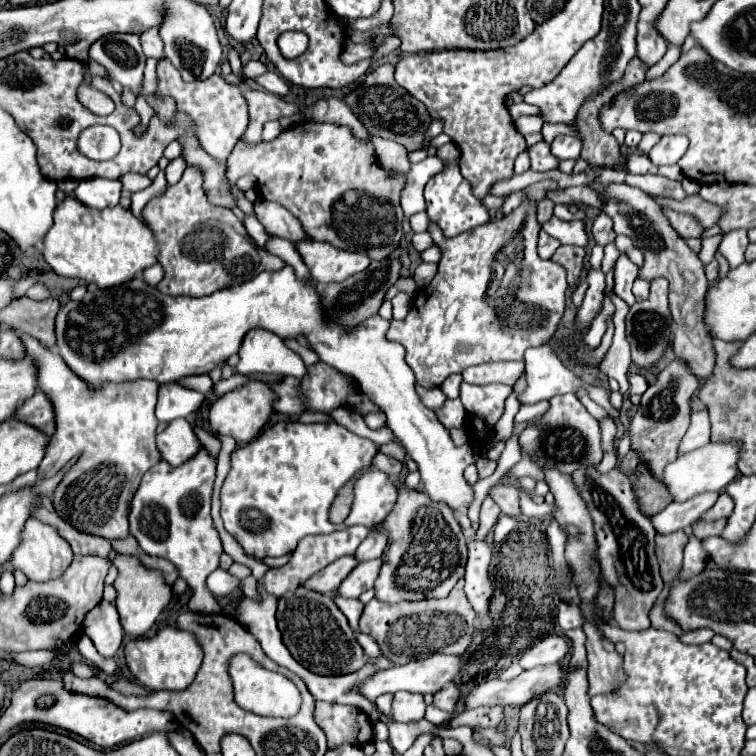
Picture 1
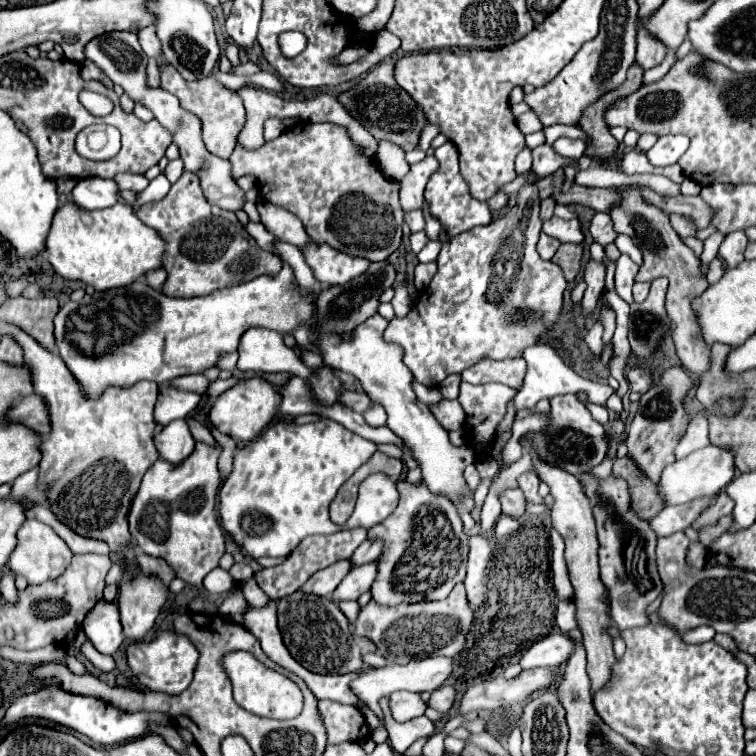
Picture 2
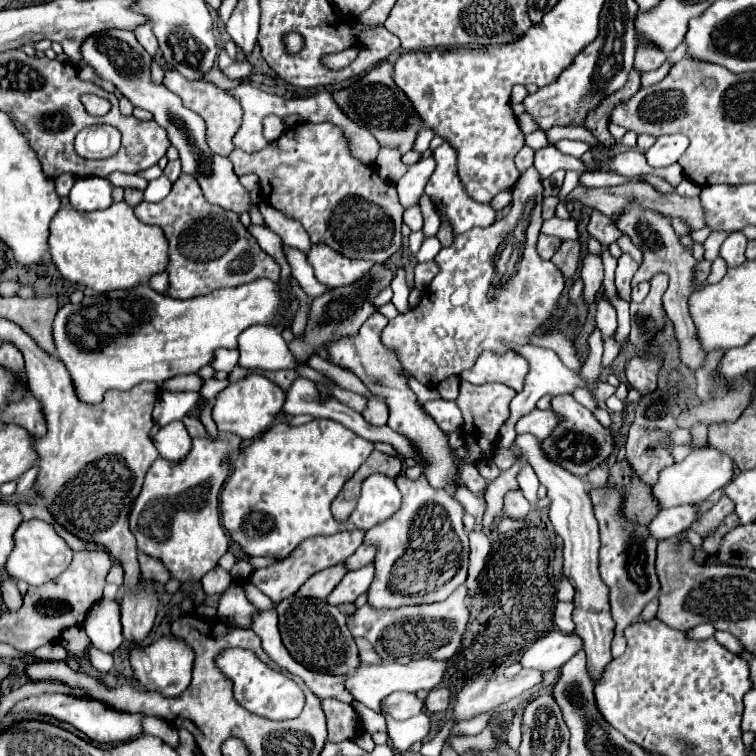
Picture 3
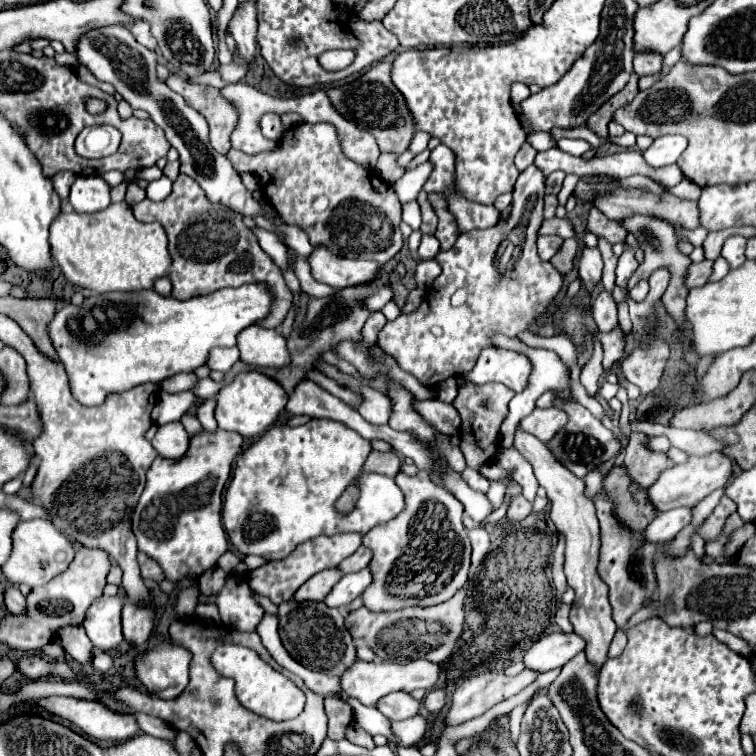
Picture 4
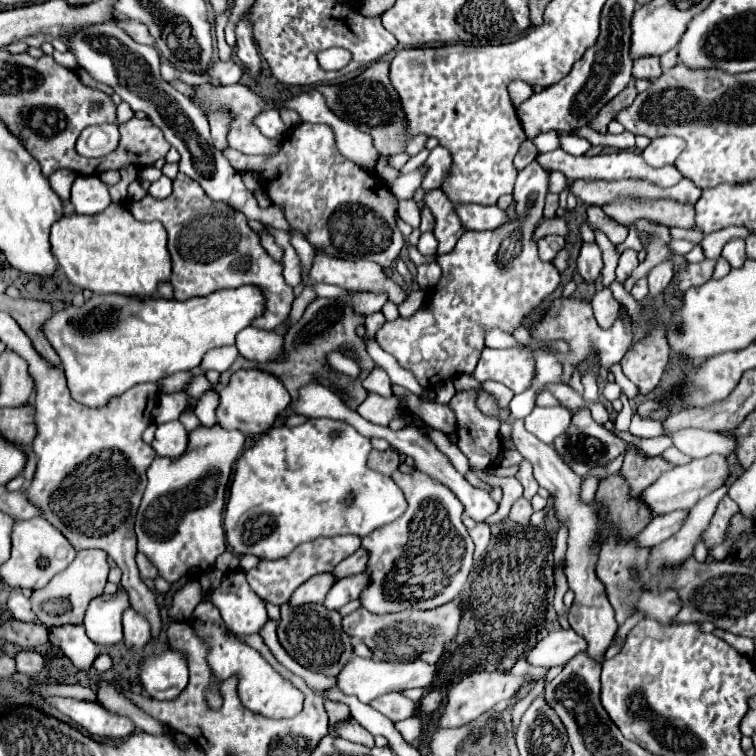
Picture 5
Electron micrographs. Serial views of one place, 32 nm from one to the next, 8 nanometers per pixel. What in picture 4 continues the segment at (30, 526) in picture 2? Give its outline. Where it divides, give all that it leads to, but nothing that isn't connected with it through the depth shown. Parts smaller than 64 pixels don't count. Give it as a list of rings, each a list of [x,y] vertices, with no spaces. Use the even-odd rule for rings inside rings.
[[[28,520],[28,522],[20,522],[16,526],[16,530],[14,530],[12,540],[14,540],[12,554],[10,554],[8,562],[2,566],[4,576],[12,584],[28,584],[30,588],[44,586],[54,576],[62,574],[70,566],[70,562],[74,558],[74,548],[54,528],[54,524],[50,520]]]

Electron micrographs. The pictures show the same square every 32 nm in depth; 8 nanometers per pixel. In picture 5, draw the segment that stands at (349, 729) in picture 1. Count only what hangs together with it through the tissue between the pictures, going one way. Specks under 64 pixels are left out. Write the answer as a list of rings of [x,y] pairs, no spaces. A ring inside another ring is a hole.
[[[328,699],[325,700],[324,706],[326,712],[328,712],[328,718],[330,718],[330,730],[328,730],[328,734],[330,734],[332,738],[338,738],[338,726],[350,718],[348,706]]]

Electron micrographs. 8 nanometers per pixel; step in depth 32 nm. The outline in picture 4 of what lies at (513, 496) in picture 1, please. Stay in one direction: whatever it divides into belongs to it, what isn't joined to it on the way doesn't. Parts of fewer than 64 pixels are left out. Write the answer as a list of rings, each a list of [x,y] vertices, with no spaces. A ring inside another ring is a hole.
[[[522,494],[514,496],[508,504],[508,520],[512,520],[512,522],[524,520],[530,512],[532,512],[532,504]]]

